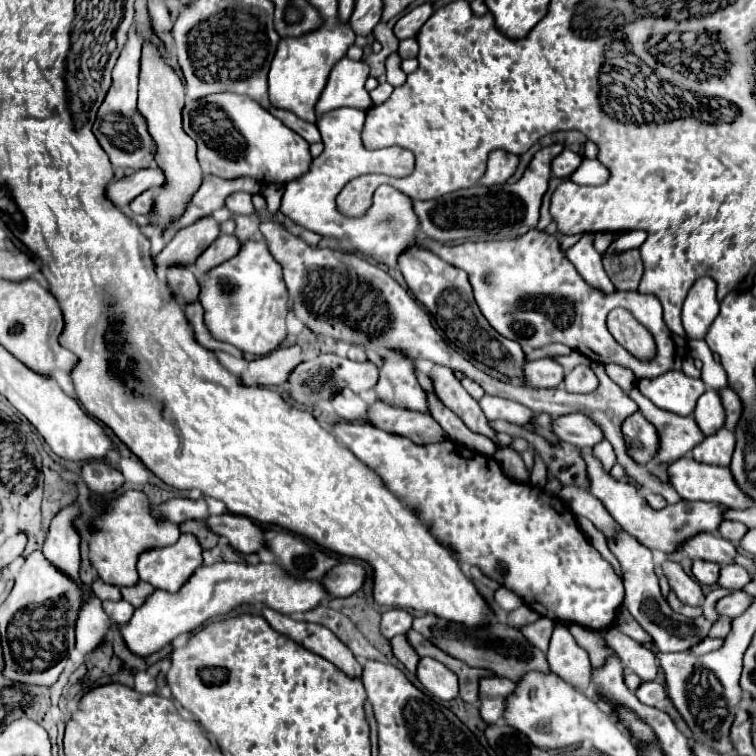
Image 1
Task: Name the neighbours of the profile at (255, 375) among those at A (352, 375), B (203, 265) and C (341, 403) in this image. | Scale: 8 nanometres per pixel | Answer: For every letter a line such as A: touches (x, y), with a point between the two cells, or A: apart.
A: touches (289, 373)
B: apart
C: apart

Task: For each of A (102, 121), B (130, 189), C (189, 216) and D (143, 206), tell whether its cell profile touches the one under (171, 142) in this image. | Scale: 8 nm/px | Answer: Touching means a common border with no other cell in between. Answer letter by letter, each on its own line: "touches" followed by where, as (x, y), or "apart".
A: touches (139, 110)
B: touches (163, 175)
C: touches (187, 206)
D: touches (152, 202)

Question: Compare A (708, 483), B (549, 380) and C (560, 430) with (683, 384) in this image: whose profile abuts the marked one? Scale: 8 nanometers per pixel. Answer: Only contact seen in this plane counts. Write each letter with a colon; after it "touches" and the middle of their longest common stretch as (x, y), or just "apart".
A: apart
B: apart
C: apart

